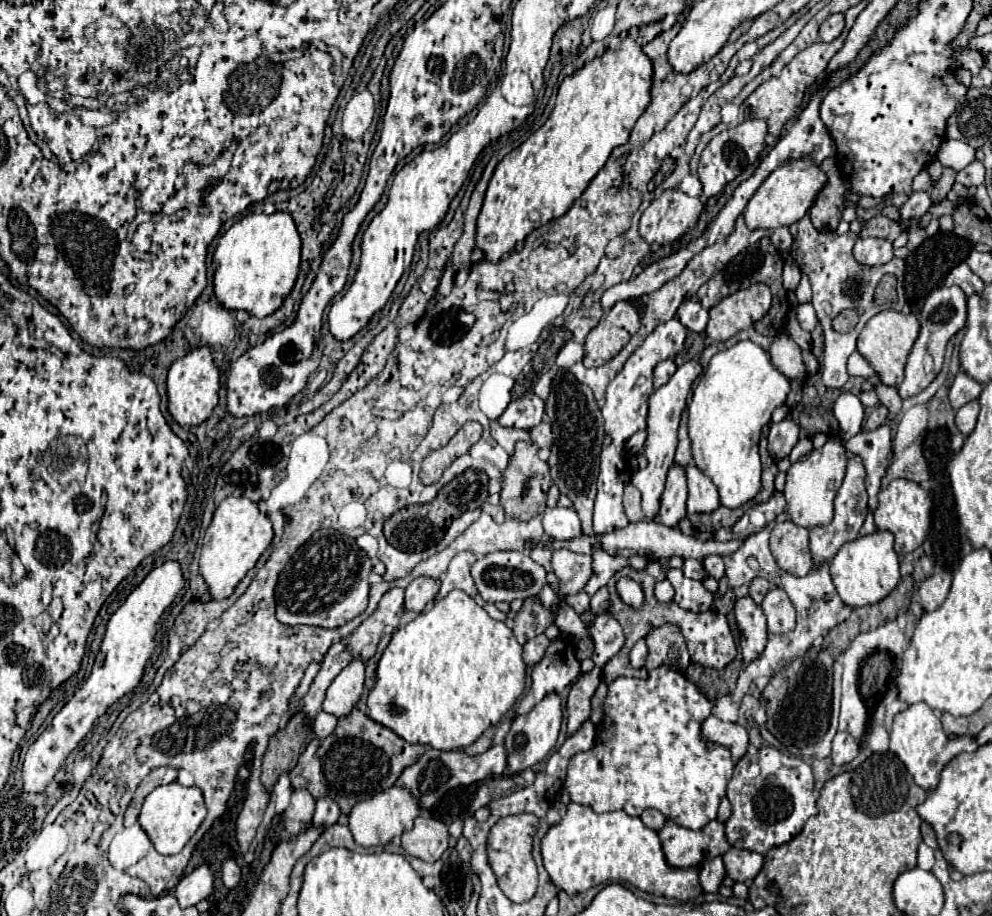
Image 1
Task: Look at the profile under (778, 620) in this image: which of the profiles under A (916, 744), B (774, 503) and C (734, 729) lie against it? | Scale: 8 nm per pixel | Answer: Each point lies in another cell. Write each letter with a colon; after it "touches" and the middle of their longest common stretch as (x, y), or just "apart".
A: apart
B: apart
C: apart

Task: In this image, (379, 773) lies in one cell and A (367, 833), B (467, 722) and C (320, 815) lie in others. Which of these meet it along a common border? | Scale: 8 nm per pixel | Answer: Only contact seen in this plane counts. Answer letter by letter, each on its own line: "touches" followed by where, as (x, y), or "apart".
A: touches (370, 797)
B: touches (393, 731)
C: touches (331, 800)

